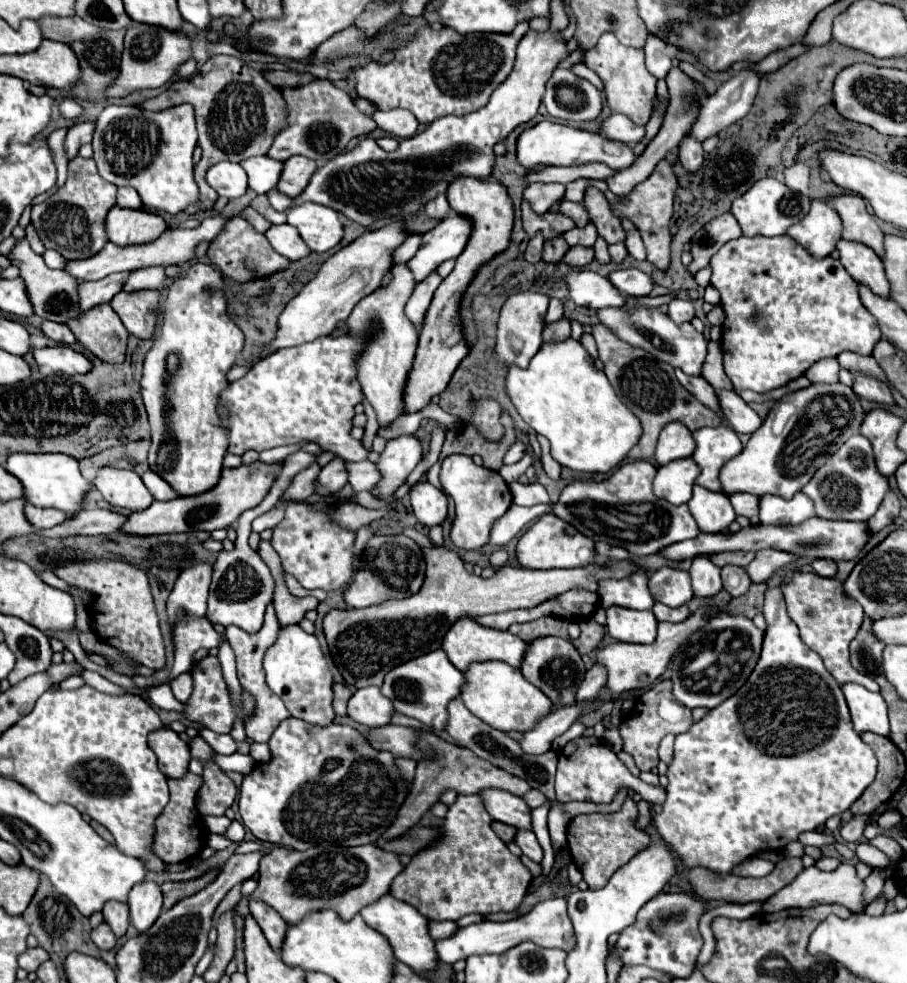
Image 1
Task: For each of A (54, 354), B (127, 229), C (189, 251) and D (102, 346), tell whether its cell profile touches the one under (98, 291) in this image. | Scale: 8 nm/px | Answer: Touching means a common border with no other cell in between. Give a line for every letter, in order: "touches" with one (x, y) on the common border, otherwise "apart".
A: apart
B: apart
C: touches (105, 276)
D: touches (95, 305)

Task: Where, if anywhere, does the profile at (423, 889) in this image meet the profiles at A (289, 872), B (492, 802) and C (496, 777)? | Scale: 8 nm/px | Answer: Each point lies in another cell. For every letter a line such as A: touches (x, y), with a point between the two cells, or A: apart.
A: touches (395, 878)
B: touches (485, 806)
C: touches (468, 793)

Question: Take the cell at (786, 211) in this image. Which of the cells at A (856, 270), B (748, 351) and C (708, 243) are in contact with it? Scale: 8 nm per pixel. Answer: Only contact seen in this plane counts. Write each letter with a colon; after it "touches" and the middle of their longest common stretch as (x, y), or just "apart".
A: apart
B: touches (763, 236)
C: touches (737, 222)

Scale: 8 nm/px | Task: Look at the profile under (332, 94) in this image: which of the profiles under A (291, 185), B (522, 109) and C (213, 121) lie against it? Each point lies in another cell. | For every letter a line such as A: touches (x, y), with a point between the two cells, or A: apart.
A: touches (302, 155)
B: touches (333, 157)
C: touches (286, 118)

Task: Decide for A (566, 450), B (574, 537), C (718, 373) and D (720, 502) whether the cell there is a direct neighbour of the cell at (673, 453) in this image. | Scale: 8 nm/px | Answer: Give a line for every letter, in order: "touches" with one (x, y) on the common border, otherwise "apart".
A: apart
B: apart
C: apart
D: apart

